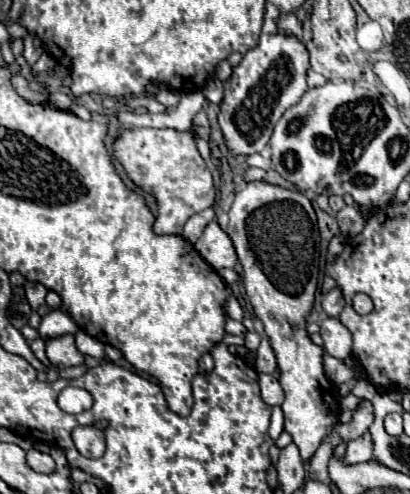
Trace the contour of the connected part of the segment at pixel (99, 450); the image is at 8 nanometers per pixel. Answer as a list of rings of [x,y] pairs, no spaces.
[[[96,423],[90,427],[78,427],[72,433],[72,439],[76,443],[76,449],[90,459],[98,459],[100,455],[104,455],[106,443],[104,443],[104,435],[102,435],[102,427],[106,423]]]

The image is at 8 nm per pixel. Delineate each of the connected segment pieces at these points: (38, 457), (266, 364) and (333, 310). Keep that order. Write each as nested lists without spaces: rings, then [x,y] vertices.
[[[30,449],[30,451],[26,453],[26,459],[28,459],[28,465],[30,465],[34,471],[38,471],[38,473],[54,473],[54,471],[56,471],[54,459],[52,459],[50,455],[46,455],[46,453],[40,453],[40,451],[36,451],[36,449]]]
[[[262,335],[262,343],[256,351],[256,369],[260,373],[274,373],[277,368],[277,360],[274,351],[266,335]]]
[[[332,289],[330,293],[324,295],[322,299],[322,309],[328,317],[338,317],[344,307],[344,297],[340,295],[340,289]]]

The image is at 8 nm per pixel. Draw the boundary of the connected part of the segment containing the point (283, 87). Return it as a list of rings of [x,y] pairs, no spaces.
[[[284,33],[260,35],[260,43],[242,57],[242,63],[234,67],[232,77],[224,83],[218,123],[232,157],[252,155],[266,147],[276,121],[286,109],[296,105],[308,89],[306,71],[308,51],[296,37]]]

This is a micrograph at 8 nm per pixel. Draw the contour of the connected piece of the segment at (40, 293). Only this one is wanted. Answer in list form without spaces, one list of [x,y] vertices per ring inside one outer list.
[[[26,281],[26,283],[24,283],[24,291],[26,291],[26,299],[28,299],[30,307],[32,307],[34,313],[36,313],[36,309],[38,309],[40,305],[44,305],[44,297],[46,297],[48,289],[46,289],[44,285],[40,285],[40,283]]]

